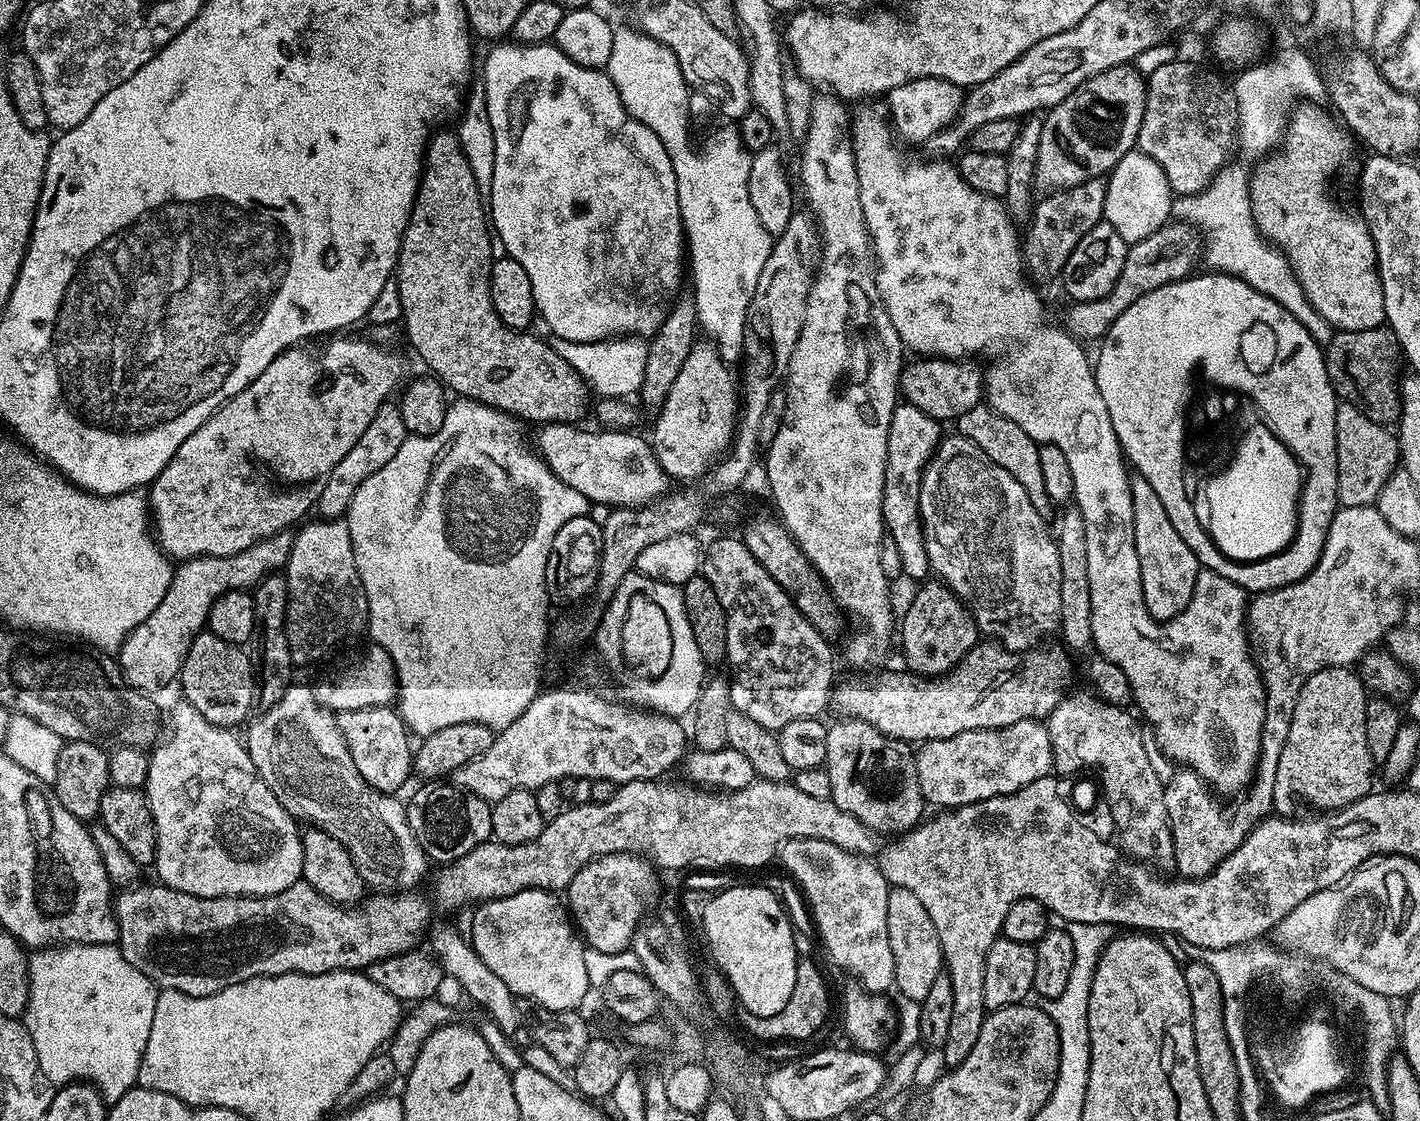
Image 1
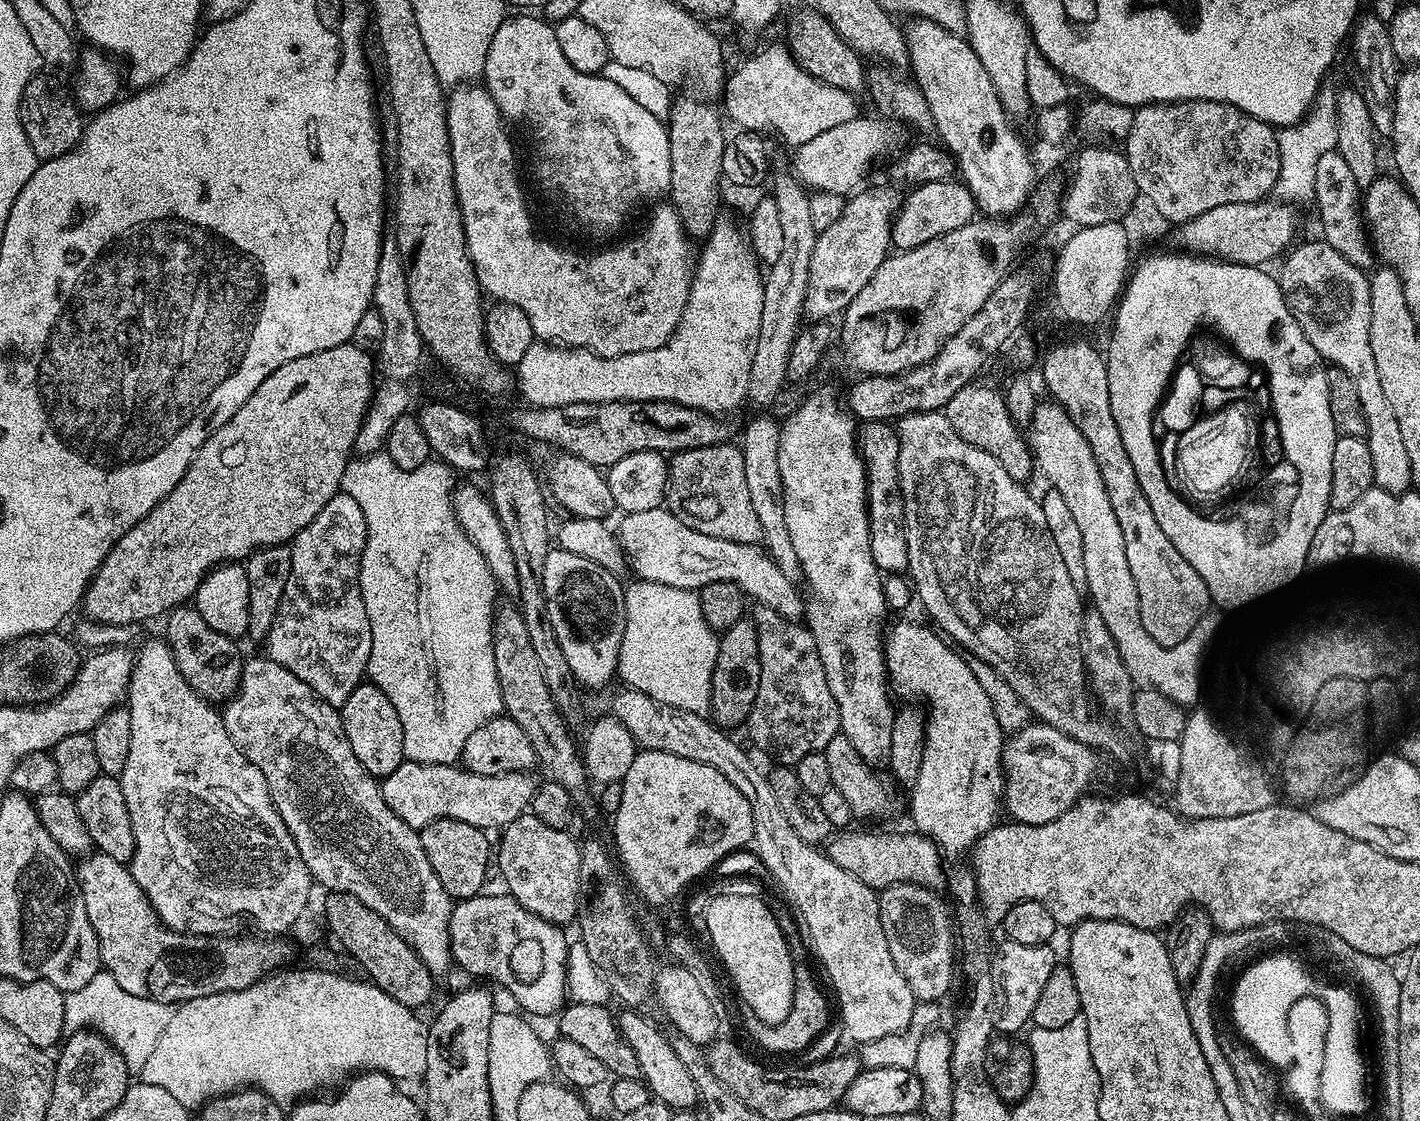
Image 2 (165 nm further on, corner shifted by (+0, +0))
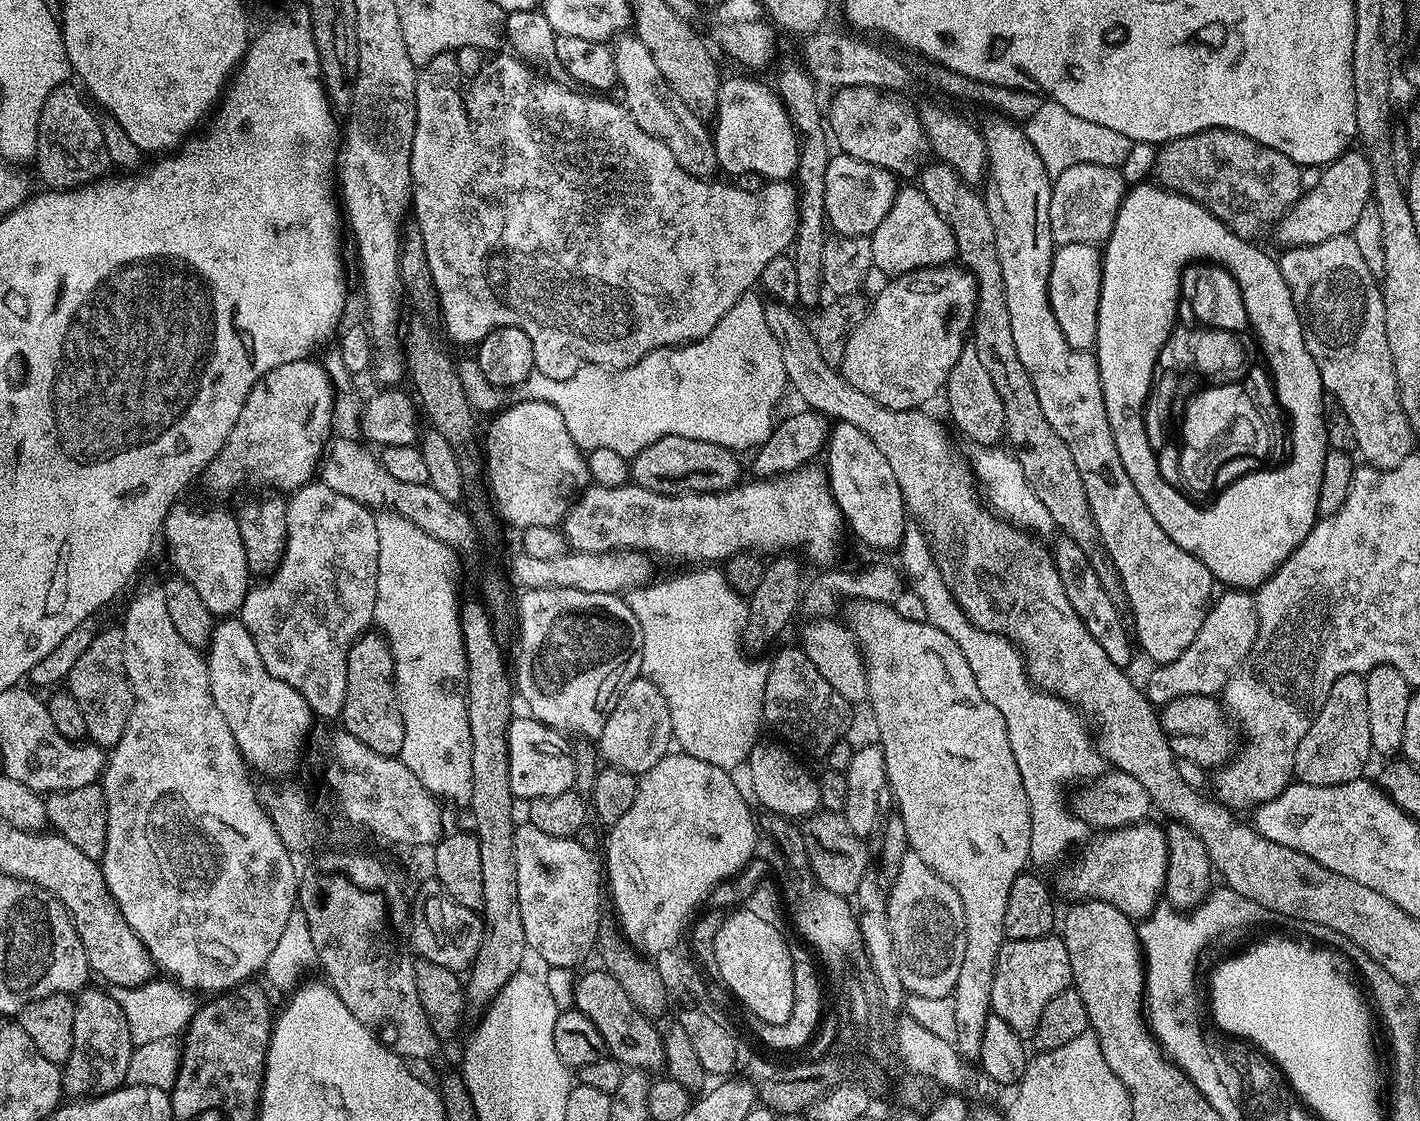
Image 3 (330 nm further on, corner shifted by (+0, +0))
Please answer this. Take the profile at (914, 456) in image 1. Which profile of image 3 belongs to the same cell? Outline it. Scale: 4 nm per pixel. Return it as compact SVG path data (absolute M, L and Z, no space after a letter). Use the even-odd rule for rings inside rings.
M837 423L827 439L827 452L828 487L847 527L849 524L853 534L868 548L877 548L880 552L899 549L906 531L906 509L894 470L890 470L890 462L886 462L882 450L858 426Z

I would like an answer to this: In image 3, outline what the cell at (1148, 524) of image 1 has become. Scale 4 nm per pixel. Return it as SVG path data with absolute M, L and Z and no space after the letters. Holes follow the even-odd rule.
M999 119L982 132L984 146L988 151L986 169L988 189L983 189L982 199L990 214L990 222L994 226L996 253L998 262L1002 266L1006 310L1010 314L1010 334L1014 334L1014 350L1018 350L1018 362L1022 362L1034 386L1034 394L1038 394L1038 406L1042 406L1042 414L1046 414L1046 422L1050 422L1058 438L1066 442L1070 450L1070 458L1074 458L1074 466L1078 466L1078 474L1082 478L1082 486L1090 502L1092 521L1096 523L1096 530L1100 533L1100 544L1108 551L1108 556L1112 559L1117 574L1120 575L1120 584L1128 595L1128 604L1132 607L1133 618L1136 619L1135 639L1136 636L1140 639L1145 654L1152 659L1152 662L1157 665L1170 663L1194 642L1210 604L1208 595L1212 592L1214 577L1204 563L1191 556L1186 550L1182 550L1182 546L1174 543L1164 533L1162 526L1154 522L1154 514L1146 510L1146 502L1142 502L1142 494L1134 490L1134 482L1130 482L1130 474L1126 474L1126 466L1122 466L1122 458L1116 449L1110 418L1106 414L1104 391L1100 385L1100 367L1096 364L1096 357L1091 351L1077 350L1069 346L1052 312L1052 304L1048 301L1048 279L1054 255L1054 241L1050 226L1053 177L1042 162L1042 158L1034 150L1034 146L1028 141L1023 127L1007 119Z

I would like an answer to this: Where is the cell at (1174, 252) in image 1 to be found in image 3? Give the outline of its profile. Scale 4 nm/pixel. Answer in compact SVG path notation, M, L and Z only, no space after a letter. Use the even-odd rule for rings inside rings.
M1345 150L1343 154L1332 161L1323 169L1324 172L1316 180L1316 185L1312 189L1305 191L1297 200L1296 205L1292 207L1285 216L1281 216L1274 225L1276 231L1276 240L1285 249L1302 248L1305 244L1317 244L1326 242L1335 236L1346 236L1351 233L1352 227L1361 216L1363 208L1373 199L1374 191L1372 189L1372 164L1363 151L1352 152Z

